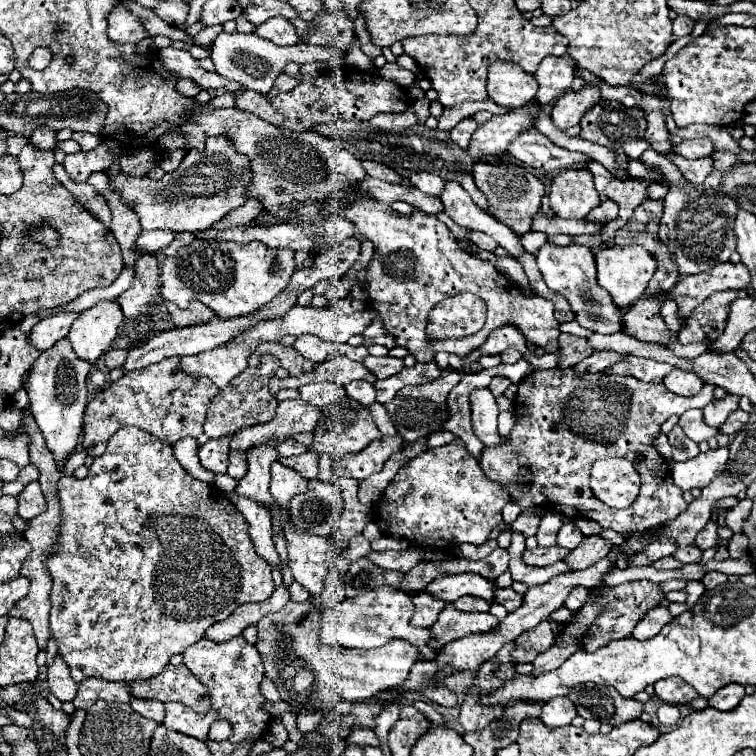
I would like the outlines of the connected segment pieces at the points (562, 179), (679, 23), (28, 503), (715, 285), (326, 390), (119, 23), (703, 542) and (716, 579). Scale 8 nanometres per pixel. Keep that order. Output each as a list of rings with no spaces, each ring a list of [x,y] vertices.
[[[568,168],[550,186],[550,208],[560,218],[586,218],[600,204],[590,170]]]
[[[678,16],[678,18],[674,20],[674,34],[676,34],[676,38],[688,36],[688,34],[692,34],[692,30],[694,30],[694,20],[692,20],[692,18]]]
[[[30,482],[26,490],[18,496],[18,516],[22,520],[30,520],[46,510],[46,500],[38,482]]]
[[[726,262],[716,266],[714,270],[680,278],[678,284],[666,294],[666,298],[674,298],[678,302],[680,320],[684,320],[710,294],[718,290],[746,290],[748,282],[750,274],[742,262],[738,264]]]
[[[322,382],[322,384],[306,384],[300,390],[300,396],[304,402],[312,404],[312,406],[328,406],[328,404],[336,404],[342,400],[344,396],[344,388],[336,386],[332,382]]]
[[[120,2],[108,16],[108,38],[116,44],[136,44],[138,40],[146,38],[146,30],[138,22],[136,16],[132,16],[124,4]]]
[[[710,520],[708,526],[704,526],[704,530],[700,530],[700,534],[696,536],[696,544],[698,544],[702,550],[714,546],[714,544],[718,542],[718,532],[716,532],[716,530],[718,530],[716,522]]]
[[[708,572],[702,578],[702,582],[704,582],[706,588],[716,588],[718,584],[724,584],[726,580],[728,580],[728,576],[726,574],[720,574],[720,572]]]

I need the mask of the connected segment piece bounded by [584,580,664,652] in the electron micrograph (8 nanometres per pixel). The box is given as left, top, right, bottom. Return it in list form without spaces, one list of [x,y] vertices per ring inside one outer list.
[[[638,580],[638,582],[630,582],[630,584],[620,584],[620,586],[604,586],[602,590],[602,598],[600,602],[606,606],[606,610],[600,614],[600,618],[596,618],[596,622],[592,624],[592,628],[588,630],[586,638],[584,638],[584,650],[592,652],[602,648],[604,644],[608,644],[610,640],[618,640],[618,638],[626,638],[632,628],[636,626],[636,622],[654,606],[658,606],[658,602],[664,598],[664,594],[660,592],[660,588],[650,582],[650,580]]]

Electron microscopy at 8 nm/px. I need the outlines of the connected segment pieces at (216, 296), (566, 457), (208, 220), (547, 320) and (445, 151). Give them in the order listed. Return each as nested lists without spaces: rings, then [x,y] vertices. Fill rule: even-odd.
[[[196,238],[162,262],[160,294],[180,308],[198,300],[212,308],[220,318],[236,318],[254,312],[276,298],[288,286],[294,270],[292,250],[272,250],[262,242],[238,244]]]
[[[574,368],[532,370],[518,384],[514,400],[516,426],[510,434],[510,442],[506,446],[484,448],[480,468],[492,482],[508,490],[510,502],[518,504],[522,510],[542,508],[564,516],[584,516],[620,534],[656,528],[682,514],[688,506],[682,498],[682,490],[672,482],[668,462],[654,448],[660,426],[672,414],[704,408],[712,400],[714,396],[708,396],[706,390],[684,398],[672,394],[664,384],[646,384],[632,376],[608,376],[604,372],[576,374]],[[598,458],[626,458],[636,466],[642,486],[632,506],[624,510],[594,506],[598,500],[590,490],[588,478],[592,462]],[[524,470],[532,476],[530,484],[518,480]],[[532,492],[536,496],[542,494],[544,502],[532,498]],[[574,500],[584,500],[588,504],[580,510],[574,506]]]
[[[220,134],[220,138],[208,138],[204,150],[190,150],[178,170],[164,174],[160,180],[130,176],[120,170],[116,178],[108,174],[108,186],[118,192],[120,200],[138,216],[142,230],[204,232],[248,200],[246,192],[252,182],[252,166],[248,166],[248,158],[226,140],[224,134]]]
[[[356,198],[344,210],[344,216],[354,222],[356,238],[372,240],[374,248],[378,250],[378,258],[372,262],[366,276],[370,284],[370,306],[378,310],[386,330],[396,338],[398,346],[410,350],[416,362],[432,362],[438,352],[454,352],[464,356],[478,348],[496,328],[508,324],[516,326],[528,342],[532,342],[536,348],[542,348],[546,354],[558,350],[560,324],[554,318],[554,304],[546,298],[540,298],[538,294],[528,296],[516,284],[508,282],[508,278],[502,276],[492,262],[478,260],[472,254],[460,250],[448,226],[442,224],[436,216],[424,214],[420,210],[412,212],[410,216],[400,216],[392,210],[392,206],[374,202],[370,198]],[[460,292],[478,294],[486,302],[486,324],[468,338],[428,342],[428,312],[432,306],[436,306],[436,302],[444,302],[444,298]]]
[[[344,120],[318,124],[318,126],[314,126],[314,130],[328,138],[340,140],[360,160],[378,160],[378,162],[384,162],[386,166],[392,166],[400,176],[412,176],[420,170],[432,170],[432,172],[440,174],[440,178],[444,178],[444,180],[454,180],[472,196],[476,206],[486,210],[486,198],[476,188],[474,178],[472,178],[474,160],[470,158],[468,150],[462,150],[460,146],[456,146],[450,140],[448,132],[428,130],[426,126],[412,126],[412,128],[404,128],[404,130],[378,130],[378,128],[374,130],[374,128],[368,128],[366,124],[344,122]]]

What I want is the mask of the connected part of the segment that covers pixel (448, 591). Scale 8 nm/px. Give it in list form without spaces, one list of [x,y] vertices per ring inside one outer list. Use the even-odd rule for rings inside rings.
[[[456,574],[456,576],[442,576],[430,582],[424,592],[432,594],[434,598],[440,598],[444,602],[454,602],[460,596],[476,596],[484,598],[486,602],[494,602],[494,582],[488,582],[486,578],[480,578],[480,574]]]

